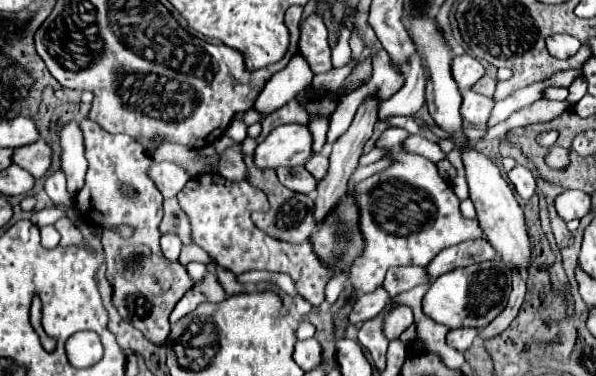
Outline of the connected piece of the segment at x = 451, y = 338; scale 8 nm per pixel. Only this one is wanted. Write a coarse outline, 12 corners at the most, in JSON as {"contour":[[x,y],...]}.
{"contour":[[457,328],[447,334],[451,348],[471,348],[477,328]]}

